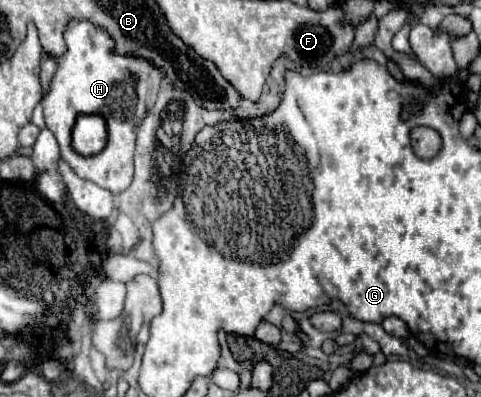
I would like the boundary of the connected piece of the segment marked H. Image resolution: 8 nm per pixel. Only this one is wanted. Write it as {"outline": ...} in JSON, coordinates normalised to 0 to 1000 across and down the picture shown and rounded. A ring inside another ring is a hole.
{"outline":[[[146,50],[133,76],[137,131],[116,151],[116,181],[100,232],[87,242],[87,272],[96,317],[121,353],[125,393],[150,418],[150,428],[179,453],[245,489],[262,479],[279,443],[279,353],[283,322],[320,267],[328,227],[345,186],[320,156],[295,141],[254,141],[237,121],[237,96],[187,50]],[[166,287],[208,287],[225,317],[225,368],[195,393],[154,388],[146,338]]]}

